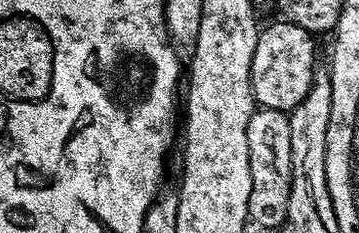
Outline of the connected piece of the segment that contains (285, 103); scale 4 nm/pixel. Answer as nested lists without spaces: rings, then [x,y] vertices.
[[[276,20],[273,26],[265,25],[261,29],[252,61],[252,94],[256,97],[257,107],[291,112],[304,99],[318,69],[316,42],[306,28],[298,28],[293,22]]]

